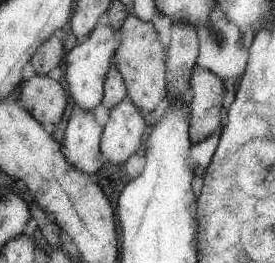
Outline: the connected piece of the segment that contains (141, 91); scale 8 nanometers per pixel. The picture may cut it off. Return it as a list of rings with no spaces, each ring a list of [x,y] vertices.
[[[127,16],[120,28],[122,45],[117,49],[112,65],[123,77],[131,103],[147,113],[151,113],[163,97],[169,97],[169,79],[165,79],[165,75],[169,75],[169,67],[165,67],[165,49],[153,24],[143,23],[142,18]]]

